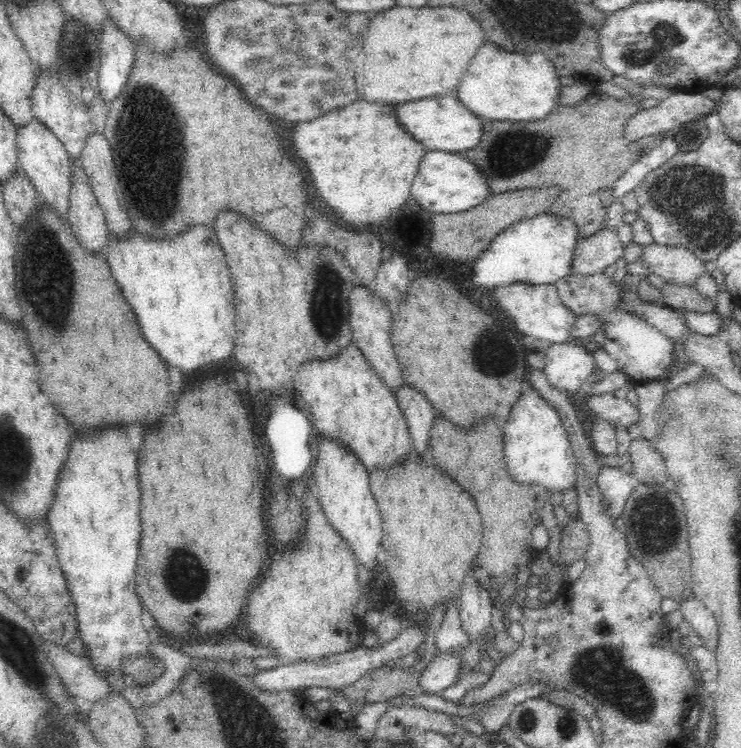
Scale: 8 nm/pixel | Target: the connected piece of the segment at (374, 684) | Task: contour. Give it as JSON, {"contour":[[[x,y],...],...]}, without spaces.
{"contour":[[[408,668],[404,669],[372,669],[366,674],[362,675],[354,684],[349,685],[350,699],[355,706],[365,706],[368,704],[376,703],[376,702],[386,702],[386,700],[390,700],[390,698],[394,698],[397,694],[404,693],[407,698],[410,698],[410,695],[417,695],[421,692],[421,688],[417,685],[418,675],[419,673],[412,673],[412,671],[408,671]]]}

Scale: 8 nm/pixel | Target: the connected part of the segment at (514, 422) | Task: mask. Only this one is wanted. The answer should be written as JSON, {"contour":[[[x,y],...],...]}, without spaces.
{"contour":[[[533,388],[523,390],[514,404],[508,420],[502,425],[503,429],[503,455],[507,473],[518,484],[530,484],[535,489],[544,489],[546,492],[564,493],[575,488],[577,470],[575,469],[575,456],[570,446],[569,436],[561,423],[558,413]]]}

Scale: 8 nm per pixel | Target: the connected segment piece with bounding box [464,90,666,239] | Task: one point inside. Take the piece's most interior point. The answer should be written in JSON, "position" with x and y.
{"position":[581,150]}

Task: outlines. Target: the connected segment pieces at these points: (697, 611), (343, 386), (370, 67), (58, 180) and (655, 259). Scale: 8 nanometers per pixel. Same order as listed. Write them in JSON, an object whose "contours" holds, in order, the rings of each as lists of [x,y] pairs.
{"contours":[[[[695,594],[686,597],[679,604],[678,609],[682,614],[683,622],[687,622],[691,626],[702,644],[713,650],[718,636],[718,625],[714,615]]],[[[350,344],[340,353],[336,355],[337,358],[330,361],[311,361],[303,365],[294,378],[296,382],[294,392],[311,408],[313,436],[339,442],[361,462],[369,474],[372,474],[374,470],[388,470],[388,468],[394,468],[394,464],[402,464],[404,460],[408,460],[414,448],[396,395],[384,386],[381,378],[378,378],[377,374],[372,371],[372,367],[366,363],[364,355],[356,346]]],[[[394,6],[388,10],[370,15],[367,36],[362,41],[362,56],[355,73],[355,86],[360,99],[366,102],[386,102],[399,105],[410,100],[420,100],[428,96],[438,96],[444,92],[454,93],[458,78],[466,70],[470,58],[484,44],[484,34],[478,24],[470,18],[466,10],[456,10],[452,6],[408,8]]],[[[37,120],[17,129],[17,165],[30,179],[43,204],[47,204],[57,214],[58,219],[68,219],[68,204],[72,190],[71,160],[64,145]]],[[[650,244],[642,248],[638,262],[647,272],[663,278],[665,283],[692,286],[705,272],[704,263],[681,247]]]]}

